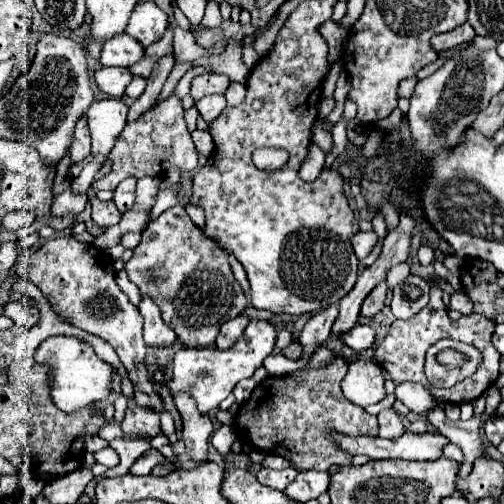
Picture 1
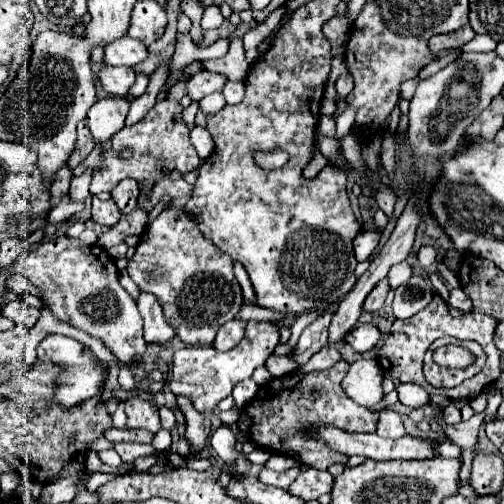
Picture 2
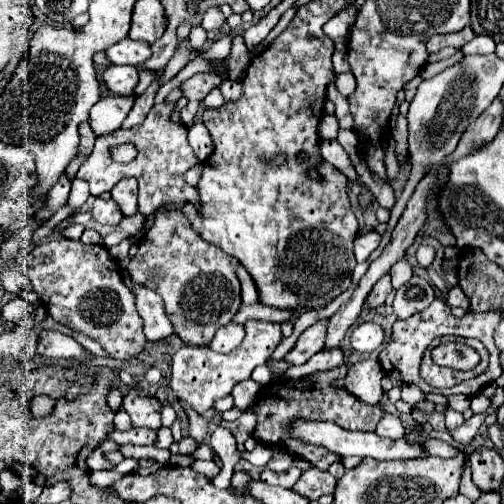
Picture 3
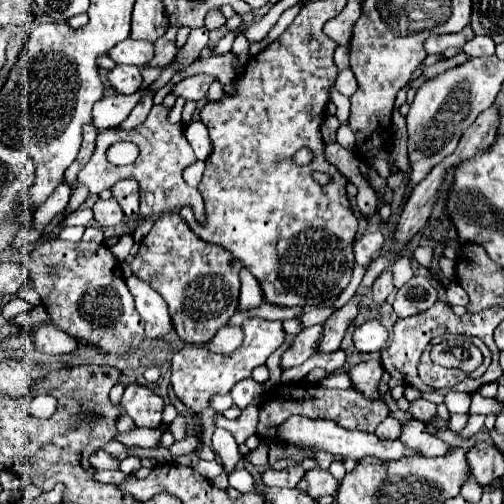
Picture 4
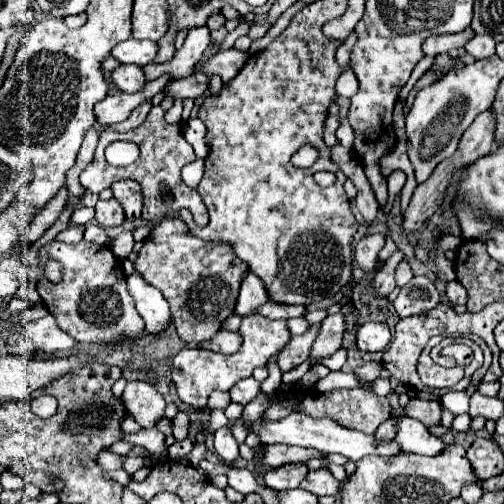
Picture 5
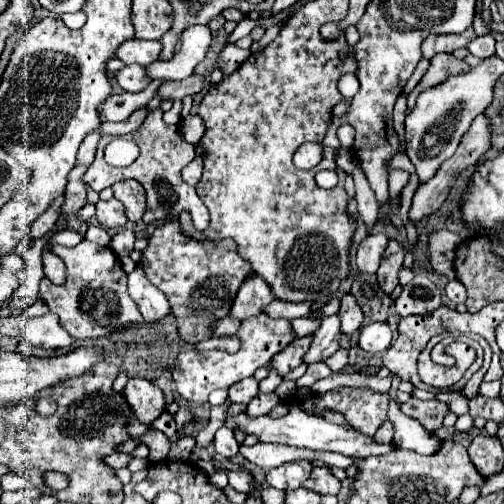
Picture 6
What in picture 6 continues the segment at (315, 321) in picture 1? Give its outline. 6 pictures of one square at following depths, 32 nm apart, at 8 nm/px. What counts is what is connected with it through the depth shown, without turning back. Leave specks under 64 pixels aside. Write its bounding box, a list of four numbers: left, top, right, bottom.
[268,336,312,376]

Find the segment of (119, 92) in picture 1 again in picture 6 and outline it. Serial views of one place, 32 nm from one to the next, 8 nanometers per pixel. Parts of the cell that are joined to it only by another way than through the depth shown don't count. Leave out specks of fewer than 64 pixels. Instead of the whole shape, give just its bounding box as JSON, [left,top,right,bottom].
[116,64,152,92]

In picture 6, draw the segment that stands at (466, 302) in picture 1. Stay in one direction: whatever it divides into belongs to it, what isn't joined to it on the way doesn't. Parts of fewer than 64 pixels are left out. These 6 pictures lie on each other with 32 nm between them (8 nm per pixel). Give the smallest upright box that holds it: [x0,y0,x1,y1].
[446,280,466,304]

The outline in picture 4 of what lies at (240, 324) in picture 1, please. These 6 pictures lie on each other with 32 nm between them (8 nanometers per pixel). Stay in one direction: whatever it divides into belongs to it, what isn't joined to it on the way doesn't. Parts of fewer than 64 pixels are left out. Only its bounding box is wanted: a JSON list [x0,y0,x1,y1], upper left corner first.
[204,325,242,355]

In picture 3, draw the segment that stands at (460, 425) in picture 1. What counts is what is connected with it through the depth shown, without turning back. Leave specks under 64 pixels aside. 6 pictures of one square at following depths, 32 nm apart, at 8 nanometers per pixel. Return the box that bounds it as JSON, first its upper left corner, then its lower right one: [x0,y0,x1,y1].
[452,414,484,502]

